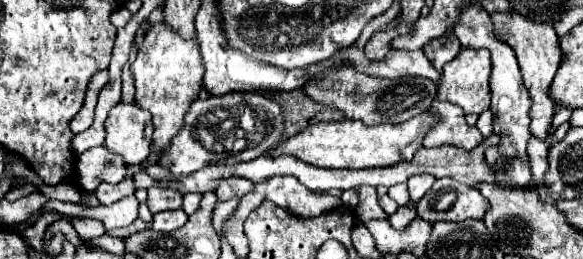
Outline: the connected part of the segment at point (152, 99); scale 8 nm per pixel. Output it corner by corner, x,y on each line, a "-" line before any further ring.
164,21
156,23
144,35
140,53
132,65
132,73
136,77
136,103
150,111
154,119
154,145
166,149
166,145
170,145
170,137
182,129
186,109
202,91
204,65
200,43
198,39
182,39

